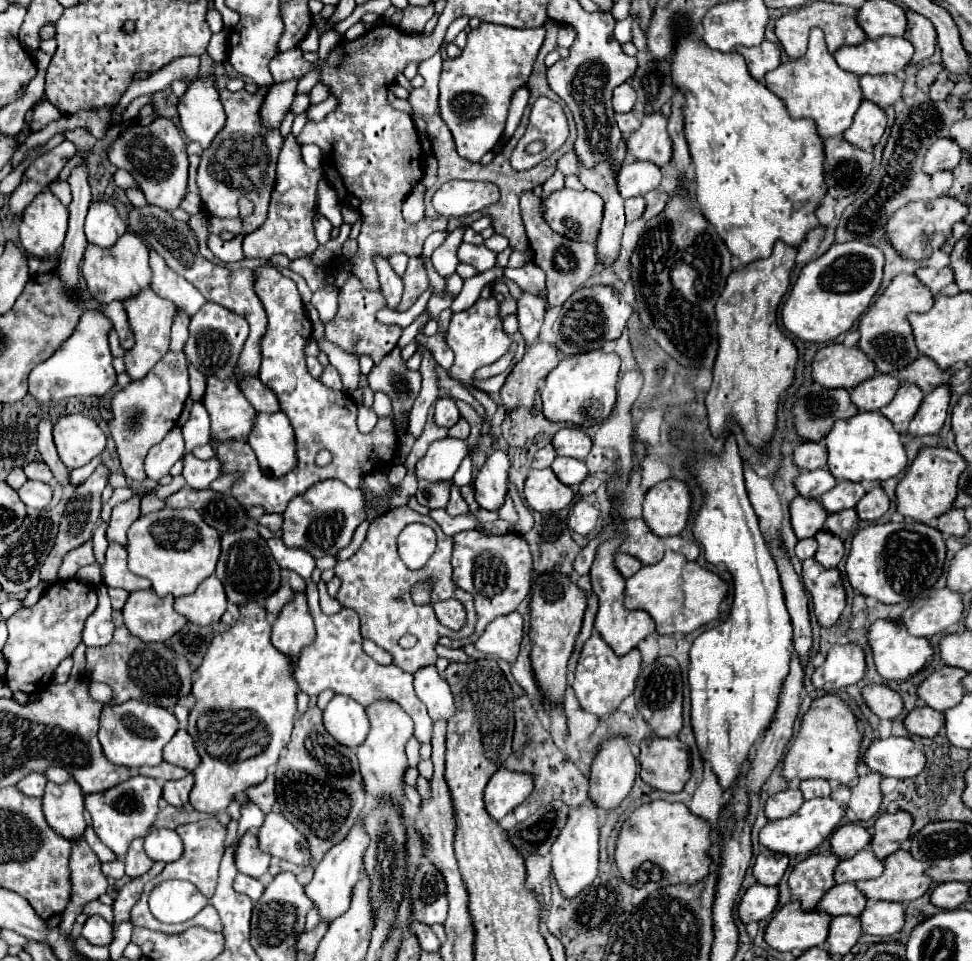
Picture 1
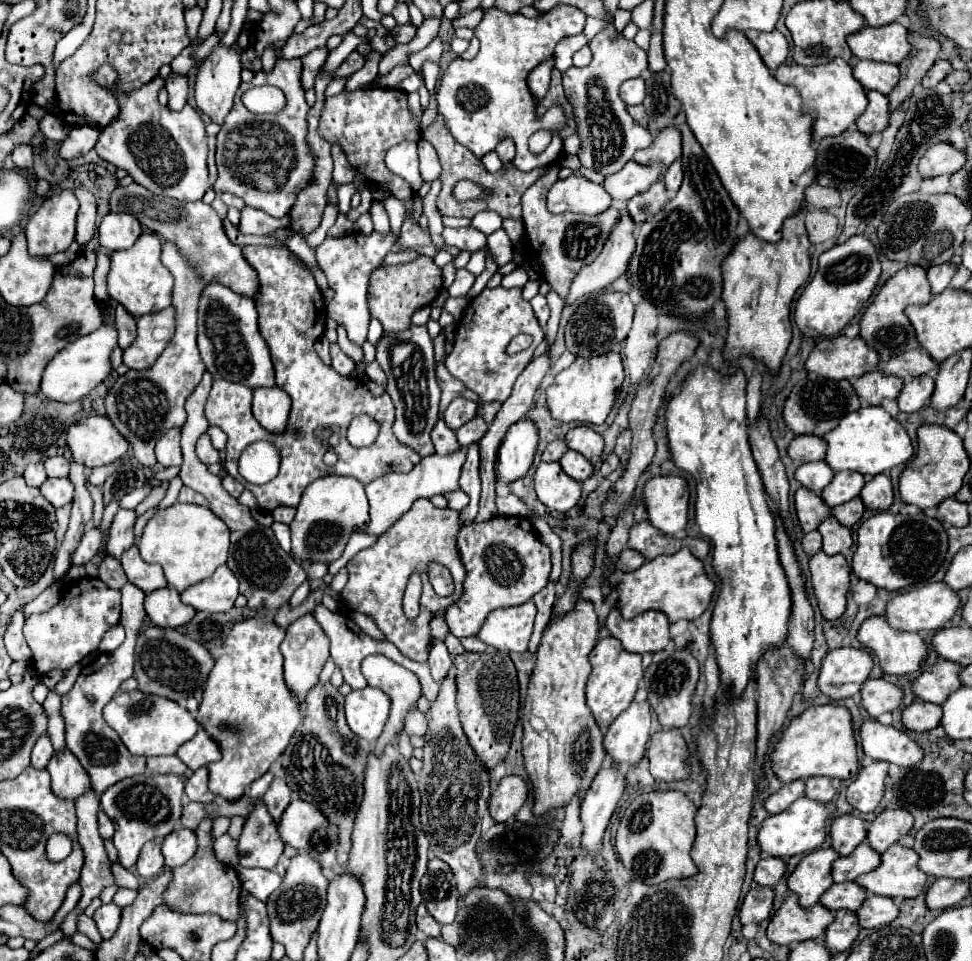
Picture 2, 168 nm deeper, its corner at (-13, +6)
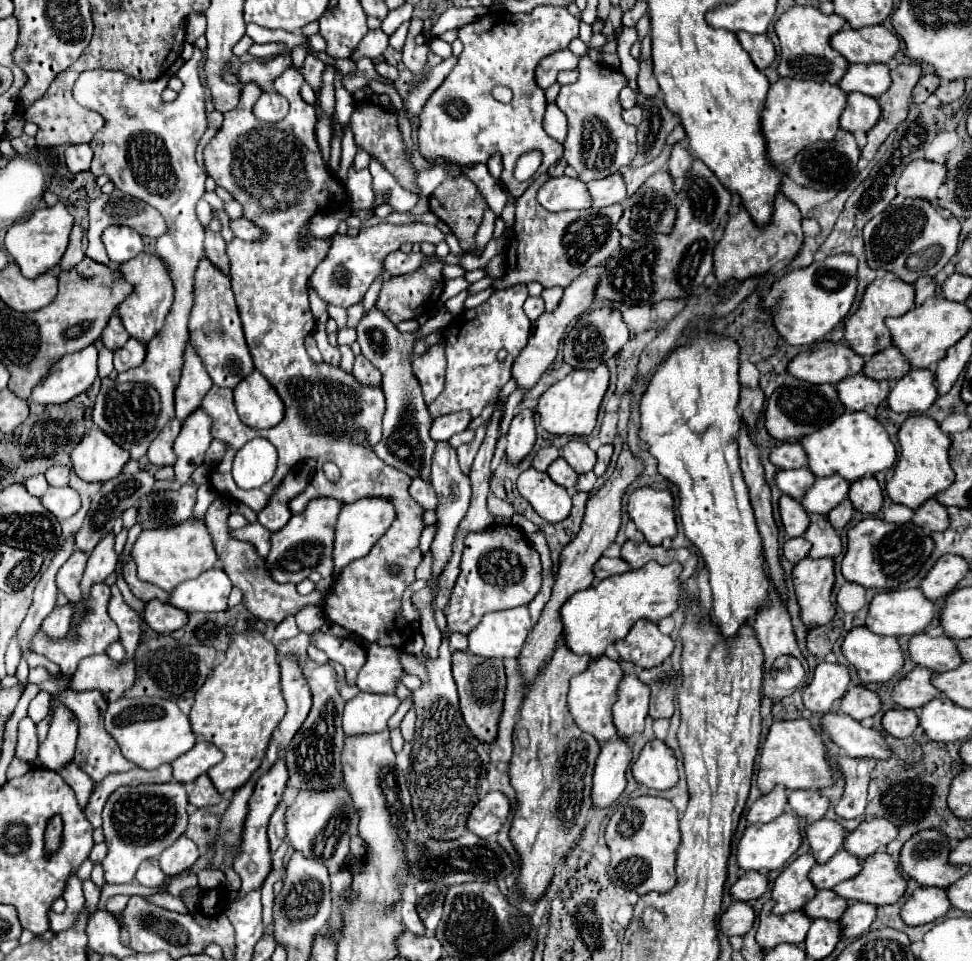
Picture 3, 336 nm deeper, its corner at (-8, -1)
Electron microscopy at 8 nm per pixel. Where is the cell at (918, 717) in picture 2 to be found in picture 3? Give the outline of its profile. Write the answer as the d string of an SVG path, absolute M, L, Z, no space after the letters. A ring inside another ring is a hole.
M894 707L894 709L886 711L882 717L882 729L888 735L898 737L898 739L910 737L916 727L918 727L918 715L916 715L916 711L910 711L910 709Z

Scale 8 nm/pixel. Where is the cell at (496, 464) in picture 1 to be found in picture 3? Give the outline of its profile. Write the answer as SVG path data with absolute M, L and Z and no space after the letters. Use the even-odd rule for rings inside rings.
M522 409L510 423L508 431L508 447L506 455L510 463L522 461L534 447L536 431L534 431L534 409Z

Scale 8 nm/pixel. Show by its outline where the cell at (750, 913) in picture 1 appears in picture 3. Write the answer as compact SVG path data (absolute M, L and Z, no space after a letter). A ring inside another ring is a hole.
M734 901L720 917L720 931L728 937L746 935L754 923L754 909L742 901Z

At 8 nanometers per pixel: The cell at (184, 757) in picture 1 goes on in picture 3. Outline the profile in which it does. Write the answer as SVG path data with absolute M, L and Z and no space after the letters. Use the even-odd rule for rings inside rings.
M198 739L198 743L194 745L192 751L188 751L186 755L178 757L172 763L174 779L180 781L180 783L192 783L200 775L204 775L210 767L220 763L222 757L224 757L222 751L218 747L214 747L214 743Z

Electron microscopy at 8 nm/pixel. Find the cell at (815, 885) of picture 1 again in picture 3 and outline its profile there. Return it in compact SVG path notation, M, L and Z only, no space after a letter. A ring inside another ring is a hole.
M806 853L784 867L784 871L776 877L772 887L772 899L776 903L772 907L774 913L782 915L790 911L800 911L816 895L816 887L808 879L808 871L814 865L814 857Z

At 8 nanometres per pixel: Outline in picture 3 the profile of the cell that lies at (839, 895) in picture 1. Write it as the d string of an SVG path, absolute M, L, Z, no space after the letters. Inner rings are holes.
M818 891L816 897L810 899L802 911L810 919L838 921L838 917L842 917L846 907L848 907L848 901L838 897L834 891Z

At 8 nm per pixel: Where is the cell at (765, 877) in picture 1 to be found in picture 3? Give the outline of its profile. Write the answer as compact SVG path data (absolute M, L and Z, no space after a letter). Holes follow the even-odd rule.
M748 871L748 873L740 875L738 881L730 887L730 895L736 901L752 901L752 899L758 899L766 891L766 885L768 885L766 875Z

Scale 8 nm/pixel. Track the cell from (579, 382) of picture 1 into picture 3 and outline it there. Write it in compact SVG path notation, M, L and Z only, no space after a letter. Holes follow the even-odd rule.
M598 365L592 371L584 371L584 379L578 377L576 371L566 375L562 381L554 383L540 399L538 399L538 415L540 415L540 425L552 433L552 435L578 435L586 437L592 433L598 417L598 407L602 403L602 397L608 389L608 379L610 371L606 365Z

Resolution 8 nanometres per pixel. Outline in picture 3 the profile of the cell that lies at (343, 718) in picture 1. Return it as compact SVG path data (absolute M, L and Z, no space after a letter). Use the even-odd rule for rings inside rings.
M358 693L344 707L344 733L362 735L386 729L388 719L396 713L400 699L396 695Z

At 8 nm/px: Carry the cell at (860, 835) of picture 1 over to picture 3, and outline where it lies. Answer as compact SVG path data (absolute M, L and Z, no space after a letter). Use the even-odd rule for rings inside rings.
M820 819L806 827L810 853L818 863L826 863L838 849L842 849L844 837L846 837L846 831L836 821Z

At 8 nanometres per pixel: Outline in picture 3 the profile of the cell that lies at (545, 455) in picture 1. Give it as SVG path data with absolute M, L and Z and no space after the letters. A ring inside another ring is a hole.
M544 447L544 449L540 449L540 451L534 453L534 457L532 457L532 467L534 467L536 471L546 471L548 465L550 465L552 461L556 461L558 457L560 457L560 455L558 455L558 449L556 449L556 447Z

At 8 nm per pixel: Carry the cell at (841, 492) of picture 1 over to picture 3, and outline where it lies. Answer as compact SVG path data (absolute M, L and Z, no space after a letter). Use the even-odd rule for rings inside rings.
M828 475L826 479L816 479L810 491L800 499L800 505L808 515L820 513L826 515L830 509L834 509L838 503L842 503L848 497L848 483L840 475Z

